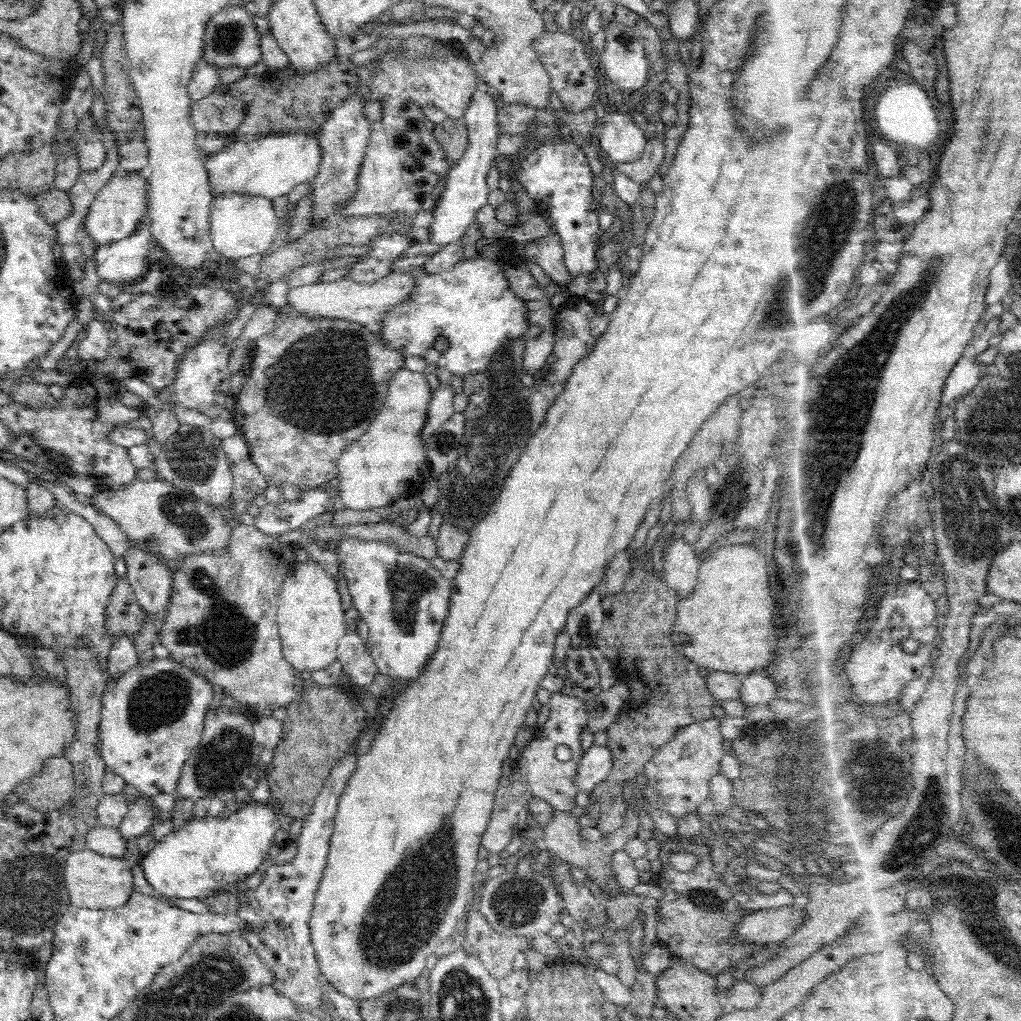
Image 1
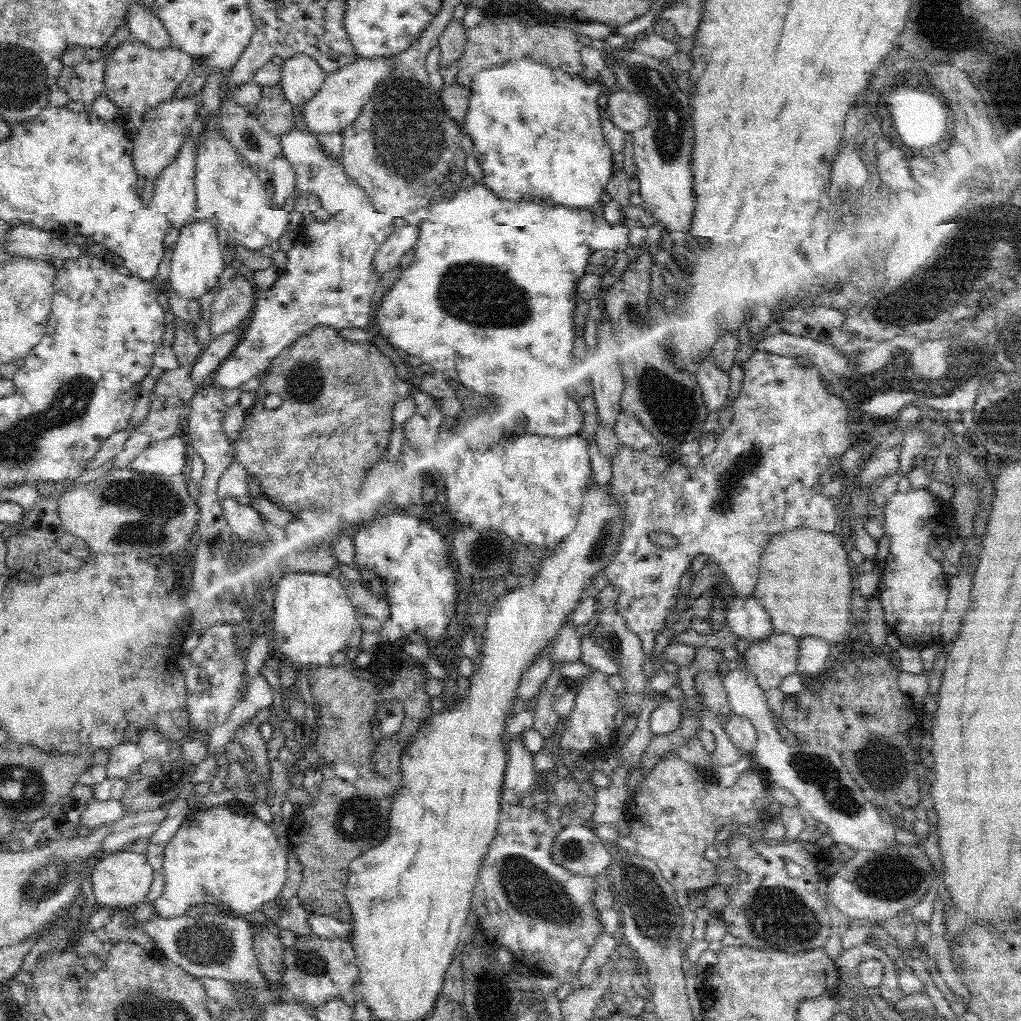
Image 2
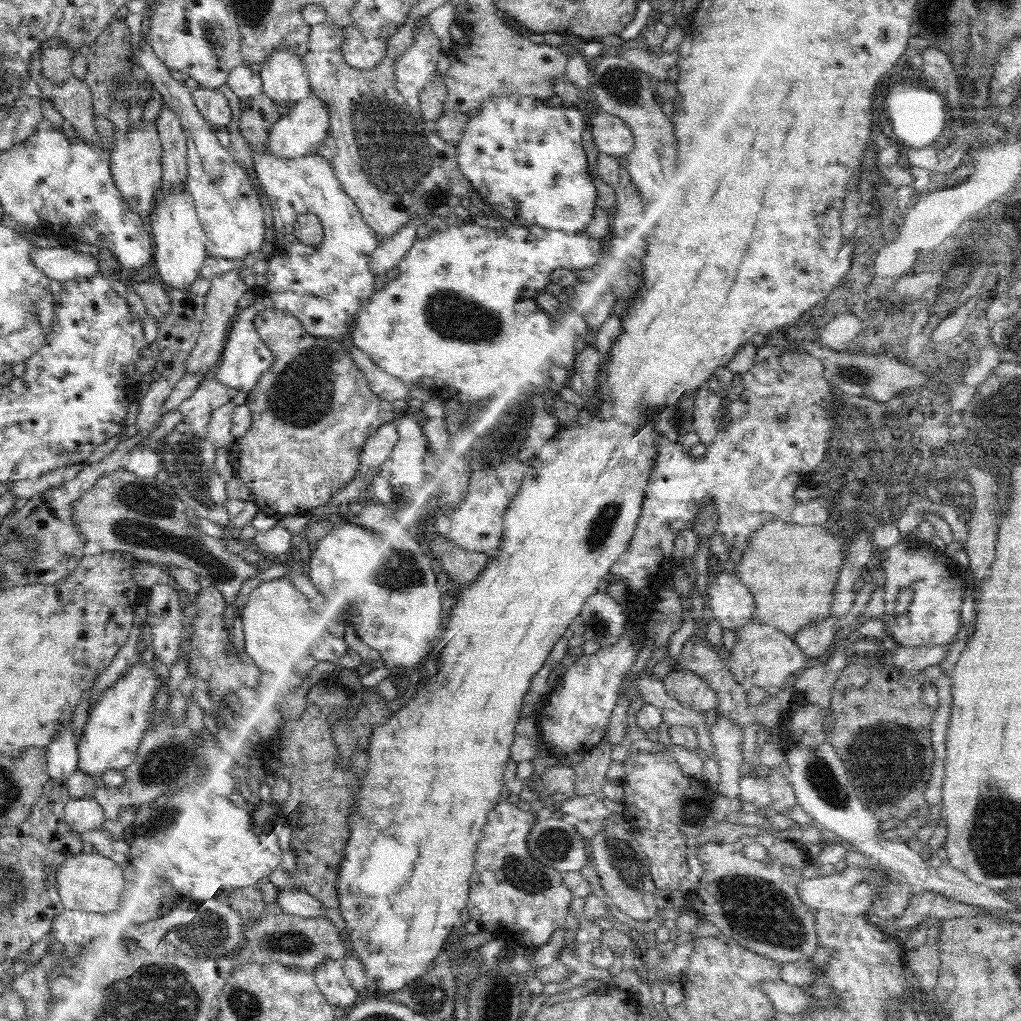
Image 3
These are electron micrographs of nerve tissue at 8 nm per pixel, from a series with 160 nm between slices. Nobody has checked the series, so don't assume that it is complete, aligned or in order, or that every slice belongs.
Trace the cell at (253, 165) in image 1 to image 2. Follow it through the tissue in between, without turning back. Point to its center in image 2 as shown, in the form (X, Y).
(339, 101)

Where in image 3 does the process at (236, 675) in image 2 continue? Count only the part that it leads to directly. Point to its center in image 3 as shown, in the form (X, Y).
(165, 609)

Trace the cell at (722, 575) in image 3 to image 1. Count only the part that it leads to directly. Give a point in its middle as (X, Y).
(681, 566)

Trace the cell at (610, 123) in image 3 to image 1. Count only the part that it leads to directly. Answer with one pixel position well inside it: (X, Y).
(621, 140)

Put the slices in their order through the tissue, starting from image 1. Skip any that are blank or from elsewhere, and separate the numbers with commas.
1, 3, 2

